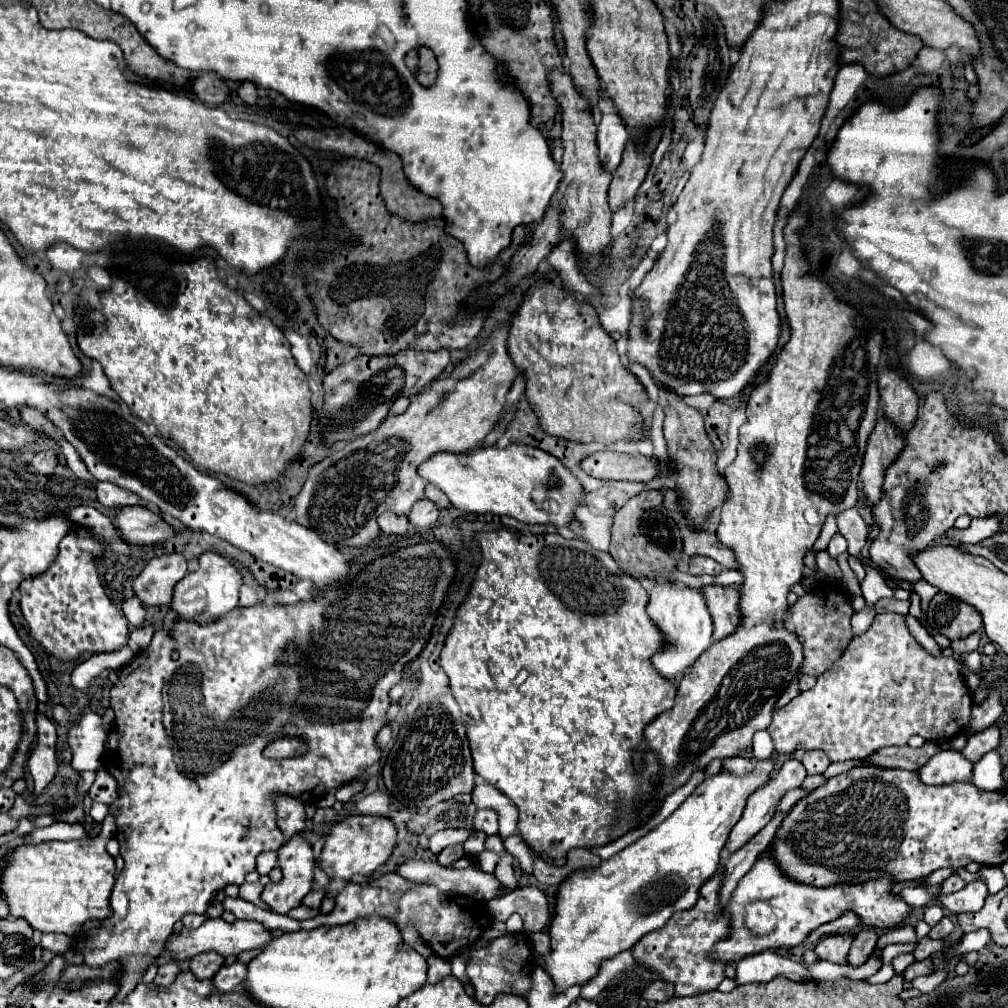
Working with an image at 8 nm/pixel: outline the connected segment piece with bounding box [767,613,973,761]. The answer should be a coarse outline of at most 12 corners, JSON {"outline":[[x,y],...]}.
{"outline":[[875,615],[773,709],[775,755],[863,759],[963,731],[963,661]]}

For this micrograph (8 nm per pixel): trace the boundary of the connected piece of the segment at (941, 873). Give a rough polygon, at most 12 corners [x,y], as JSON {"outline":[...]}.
{"outline":[[951,868],[934,871],[923,880],[929,887],[939,886],[955,874]]}

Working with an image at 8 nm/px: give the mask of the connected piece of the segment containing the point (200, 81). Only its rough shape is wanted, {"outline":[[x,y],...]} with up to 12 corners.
{"outline":[[203,73],[193,79],[199,101],[219,105],[229,87],[215,75]]}

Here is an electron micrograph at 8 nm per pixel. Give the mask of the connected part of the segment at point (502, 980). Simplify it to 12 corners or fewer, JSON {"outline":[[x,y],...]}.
{"outline":[[507,933],[471,951],[475,999],[531,991],[525,933]]}

